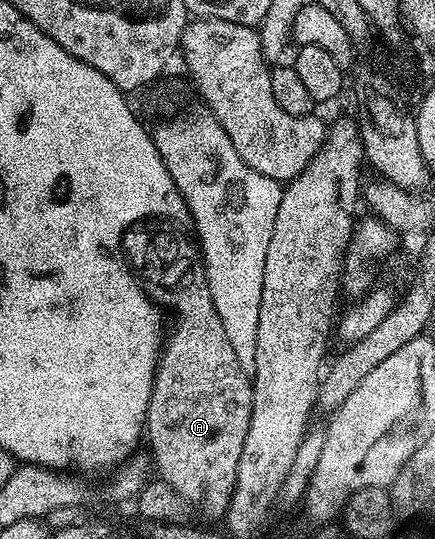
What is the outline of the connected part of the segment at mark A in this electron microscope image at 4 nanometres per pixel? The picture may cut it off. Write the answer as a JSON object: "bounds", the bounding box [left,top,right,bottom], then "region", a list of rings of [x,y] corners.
{"bounds":[121,219,253,518],"region":[[[166,219],[141,221],[124,233],[121,246],[147,296],[164,310],[172,309],[175,312],[175,322],[172,325],[170,322],[166,330],[155,368],[145,422],[145,445],[151,448],[149,461],[154,472],[155,469],[159,472],[156,473],[158,480],[169,483],[169,487],[181,495],[192,514],[222,518],[235,490],[241,447],[245,447],[245,435],[249,435],[249,419],[253,415],[252,378],[241,367],[241,363],[237,363],[237,354],[225,336],[225,327],[217,315],[217,307],[213,307],[213,295],[209,295],[201,250],[190,236],[187,238],[179,229],[182,228],[178,224]]]}

